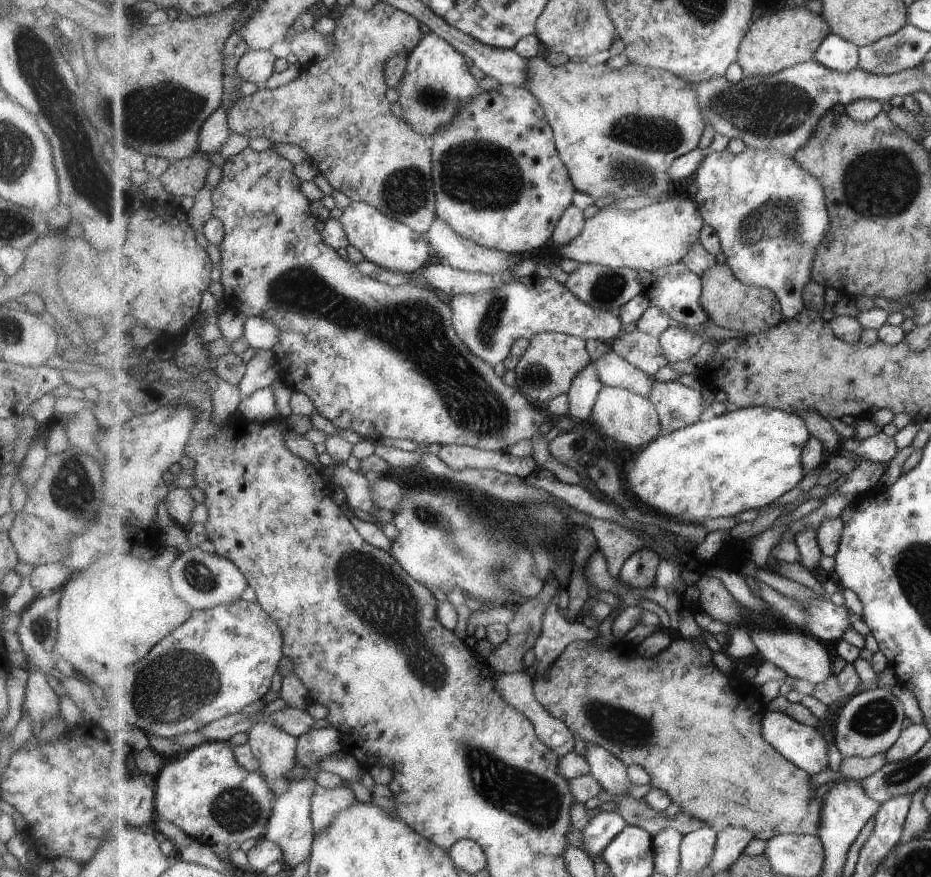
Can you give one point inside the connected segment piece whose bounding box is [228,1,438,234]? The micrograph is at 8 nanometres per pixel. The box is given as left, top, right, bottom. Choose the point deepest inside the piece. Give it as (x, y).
(337, 111)

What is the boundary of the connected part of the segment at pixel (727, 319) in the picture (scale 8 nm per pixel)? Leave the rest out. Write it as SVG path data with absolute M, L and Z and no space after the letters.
M717 264L701 274L703 293L701 304L710 320L719 327L739 331L747 336L769 332L784 322L780 301L773 290L741 282L729 264Z

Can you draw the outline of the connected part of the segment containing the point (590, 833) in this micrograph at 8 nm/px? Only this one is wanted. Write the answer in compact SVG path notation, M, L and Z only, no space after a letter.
M603 811L590 819L584 828L584 848L591 856L597 856L627 828L628 822L621 813Z

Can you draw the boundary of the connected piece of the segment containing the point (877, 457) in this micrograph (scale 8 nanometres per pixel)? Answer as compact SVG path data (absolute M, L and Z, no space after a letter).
M885 432L875 434L867 440L852 437L843 441L842 446L845 450L857 454L861 461L869 460L888 464L899 453L895 440L891 436L887 436Z

